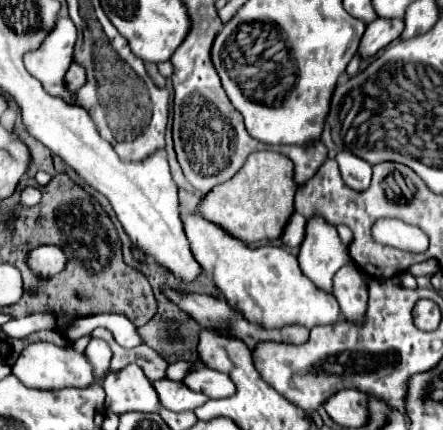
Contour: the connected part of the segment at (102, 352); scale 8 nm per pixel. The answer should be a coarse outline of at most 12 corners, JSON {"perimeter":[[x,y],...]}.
{"perimeter":[[91,339],[87,357],[95,373],[109,371],[111,349],[103,339]]}

